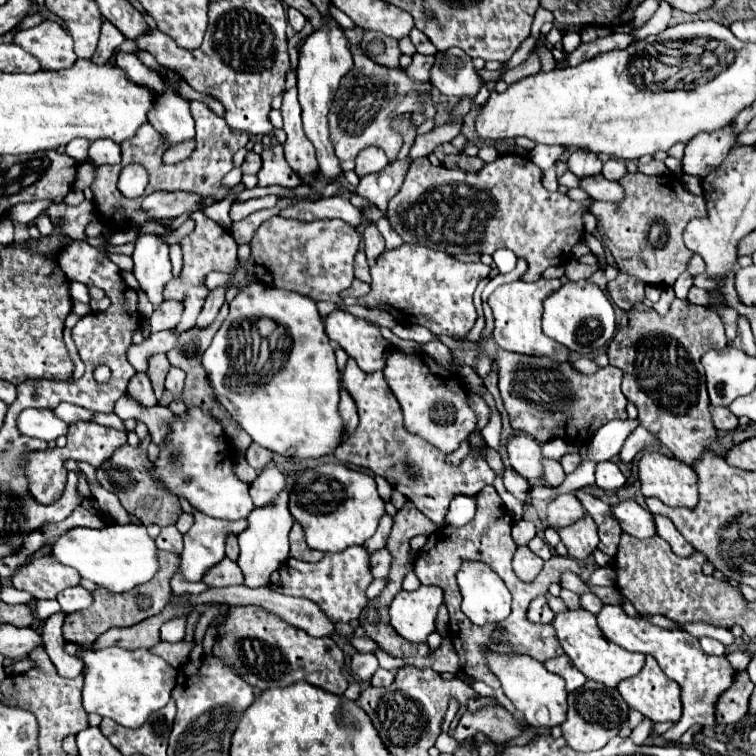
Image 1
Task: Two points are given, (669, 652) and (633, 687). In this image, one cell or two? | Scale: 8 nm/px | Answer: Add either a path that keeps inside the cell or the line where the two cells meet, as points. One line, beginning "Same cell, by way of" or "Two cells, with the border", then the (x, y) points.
Two cells, with the border (648, 656), (654, 657), (660, 668), (664, 671), (664, 674), (670, 680), (676, 682), (677, 685), (680, 685), (681, 705), (683, 708), (680, 719)

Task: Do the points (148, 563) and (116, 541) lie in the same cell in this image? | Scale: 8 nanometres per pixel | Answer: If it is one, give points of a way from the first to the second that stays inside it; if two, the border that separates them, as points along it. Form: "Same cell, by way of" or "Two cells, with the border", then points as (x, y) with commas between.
Same cell, by way of (132, 550)

